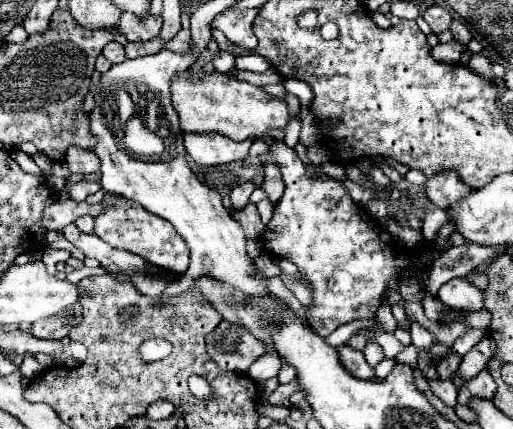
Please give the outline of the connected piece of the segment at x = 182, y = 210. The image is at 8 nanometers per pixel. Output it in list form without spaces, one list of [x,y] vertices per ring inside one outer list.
[[[102,81],[100,85],[96,85],[96,107],[92,109],[90,113],[90,129],[92,129],[92,135],[98,139],[96,143],[96,149],[94,153],[100,157],[102,161],[102,179],[100,179],[100,185],[104,191],[108,193],[118,193],[118,195],[124,195],[126,199],[132,199],[136,203],[140,203],[146,211],[170,221],[174,225],[174,229],[178,231],[178,235],[182,235],[182,239],[186,241],[188,245],[188,251],[190,251],[190,267],[186,269],[186,273],[174,281],[168,289],[162,294],[161,299],[166,297],[173,297],[180,294],[180,291],[188,291],[190,287],[194,287],[198,283],[200,277],[210,277],[214,281],[220,281],[220,283],[228,283],[232,285],[234,289],[240,289],[246,297],[264,297],[270,293],[268,289],[268,277],[256,267],[254,259],[248,257],[246,253],[246,235],[242,231],[242,225],[236,223],[230,213],[224,209],[222,205],[222,199],[218,193],[214,193],[212,189],[208,189],[204,183],[198,181],[198,177],[192,173],[192,169],[188,167],[186,163],[186,153],[184,149],[176,147],[172,149],[172,157],[170,161],[156,161],[156,163],[144,163],[144,161],[138,161],[134,157],[128,155],[128,151],[118,143],[116,139],[116,131],[112,129],[112,123],[120,123],[120,117],[118,117],[118,105],[116,105],[116,97],[114,97],[114,91],[118,91],[120,87],[102,87]]]

